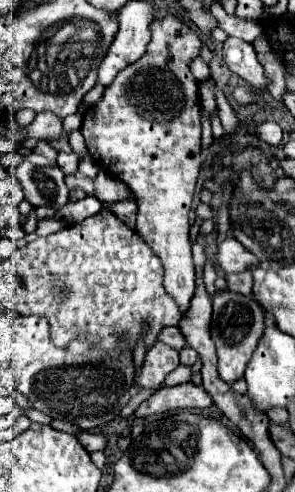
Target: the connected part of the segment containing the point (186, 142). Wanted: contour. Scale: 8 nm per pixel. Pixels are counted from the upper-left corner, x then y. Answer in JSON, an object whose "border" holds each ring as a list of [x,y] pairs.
{"border":[[[174,16],[154,20],[150,24],[150,30],[152,40],[148,44],[146,54],[116,74],[114,82],[104,90],[102,100],[86,110],[80,132],[86,140],[88,152],[100,154],[98,164],[108,174],[114,174],[120,182],[124,182],[142,200],[136,218],[136,232],[162,260],[164,288],[174,298],[184,318],[196,288],[196,274],[188,240],[188,212],[194,196],[196,178],[200,172],[200,98],[198,82],[190,74],[188,62],[200,52],[202,42],[184,22],[176,20]]]}

